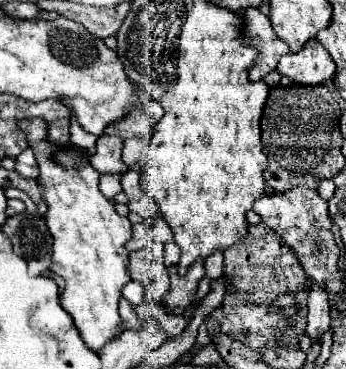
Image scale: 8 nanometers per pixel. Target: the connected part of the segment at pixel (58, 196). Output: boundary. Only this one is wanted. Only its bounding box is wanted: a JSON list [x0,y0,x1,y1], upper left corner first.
[20,118,132,352]

